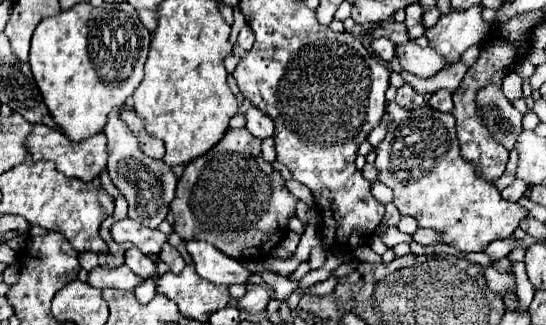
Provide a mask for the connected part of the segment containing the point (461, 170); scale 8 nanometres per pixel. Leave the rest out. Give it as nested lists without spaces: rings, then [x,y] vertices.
[[[395,100],[389,102],[389,126],[387,136],[377,148],[375,168],[379,170],[377,180],[387,184],[393,190],[393,204],[401,214],[409,214],[417,220],[419,228],[431,228],[443,232],[443,242],[465,252],[483,252],[483,248],[497,238],[509,238],[519,226],[521,218],[527,216],[527,210],[517,202],[503,200],[501,192],[493,182],[483,180],[473,162],[467,162],[459,154],[459,144],[455,136],[455,118],[447,112],[439,112],[431,106],[407,110]]]

